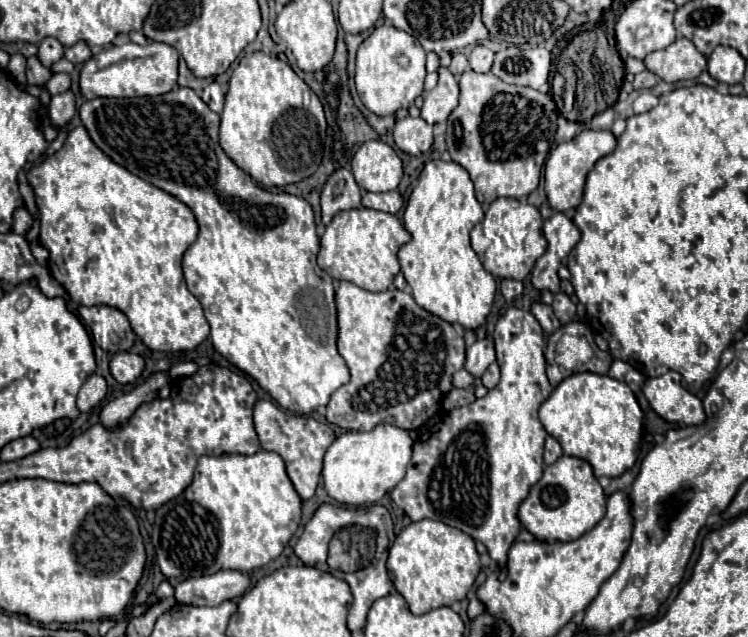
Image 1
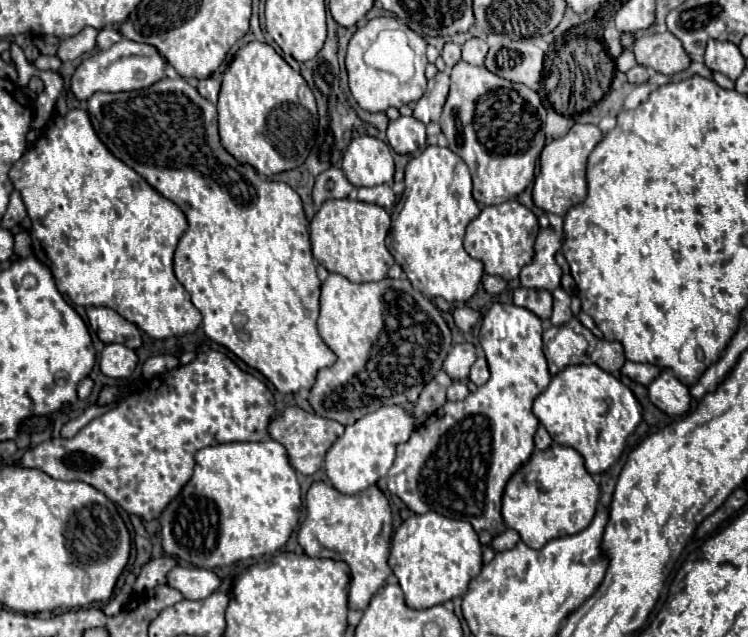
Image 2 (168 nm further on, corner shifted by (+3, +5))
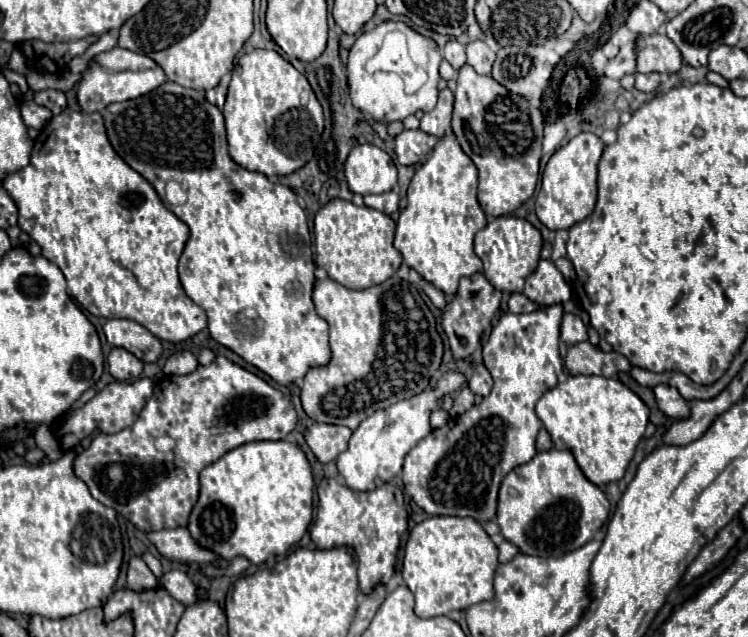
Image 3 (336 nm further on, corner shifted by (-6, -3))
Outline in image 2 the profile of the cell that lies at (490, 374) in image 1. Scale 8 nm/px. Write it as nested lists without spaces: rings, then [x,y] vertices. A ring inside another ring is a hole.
[[[479,348],[477,362],[471,366],[469,378],[471,378],[471,382],[475,382],[477,386],[483,386],[483,384],[489,380],[489,366],[487,366],[487,360],[485,360],[485,354],[483,354],[481,348]]]

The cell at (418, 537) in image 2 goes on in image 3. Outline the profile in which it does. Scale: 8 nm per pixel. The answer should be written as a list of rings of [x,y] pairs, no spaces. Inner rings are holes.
[[[430,516],[410,532],[402,576],[416,598],[414,612],[420,618],[432,618],[492,600],[492,578],[496,568],[498,548],[480,522],[458,516]]]

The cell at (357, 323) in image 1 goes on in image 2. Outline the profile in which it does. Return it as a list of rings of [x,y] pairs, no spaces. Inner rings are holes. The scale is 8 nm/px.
[[[331,274],[321,286],[321,314],[317,326],[325,344],[337,354],[337,362],[331,368],[319,370],[309,404],[319,416],[331,418],[343,426],[355,424],[381,406],[417,402],[421,390],[435,378],[453,348],[451,330],[441,312],[427,296],[415,290],[407,278],[383,278],[379,282],[355,284],[341,274]]]

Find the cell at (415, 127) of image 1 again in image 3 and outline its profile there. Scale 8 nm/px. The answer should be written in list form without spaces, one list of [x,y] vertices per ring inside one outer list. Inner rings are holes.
[[[404,130],[402,134],[396,136],[394,152],[396,152],[398,162],[404,166],[422,164],[430,154],[428,134],[422,130]]]

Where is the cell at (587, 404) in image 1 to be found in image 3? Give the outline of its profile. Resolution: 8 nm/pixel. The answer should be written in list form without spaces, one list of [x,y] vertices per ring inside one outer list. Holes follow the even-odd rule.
[[[570,376],[544,392],[536,414],[558,450],[570,450],[592,484],[618,482],[648,424],[648,406],[620,380],[604,376]]]

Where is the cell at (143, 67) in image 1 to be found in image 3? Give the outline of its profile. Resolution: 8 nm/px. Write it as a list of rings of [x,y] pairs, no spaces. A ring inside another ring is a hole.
[[[114,46],[108,52],[102,52],[94,56],[86,70],[82,72],[82,78],[78,82],[78,104],[84,112],[102,112],[112,102],[124,102],[138,96],[144,96],[166,82],[164,70],[148,56],[124,50],[120,46]]]

